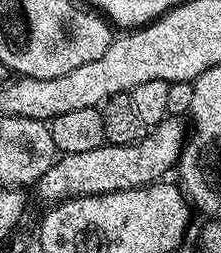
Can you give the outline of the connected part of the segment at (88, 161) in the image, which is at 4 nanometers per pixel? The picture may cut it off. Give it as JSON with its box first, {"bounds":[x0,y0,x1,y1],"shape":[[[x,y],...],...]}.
{"bounds":[36,117,188,204],"shape":[[[167,117],[163,123],[157,123],[149,128],[137,141],[132,143],[106,143],[101,147],[85,153],[72,153],[71,155],[59,154],[53,165],[40,177],[36,184],[36,192],[42,199],[47,199],[47,204],[60,203],[64,199],[73,199],[75,195],[103,195],[104,193],[116,193],[127,191],[137,187],[148,187],[167,178],[166,175],[178,166],[178,159],[182,155],[188,138],[188,127],[175,117]]]}

